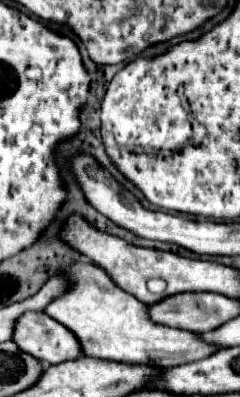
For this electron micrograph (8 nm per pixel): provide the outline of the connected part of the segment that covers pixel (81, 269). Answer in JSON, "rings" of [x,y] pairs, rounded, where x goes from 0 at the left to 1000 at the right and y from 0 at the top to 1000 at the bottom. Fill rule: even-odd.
{"rings":[[[313,657],[271,678],[271,688],[304,708],[296,733],[279,733],[271,748],[204,763],[188,788],[296,829],[329,849],[346,889],[371,899],[504,914],[613,914],[646,924],[738,924],[879,899],[921,879],[913,869],[846,859],[829,839],[646,814],[621,798],[613,768],[488,723],[429,678],[379,662]]]}

